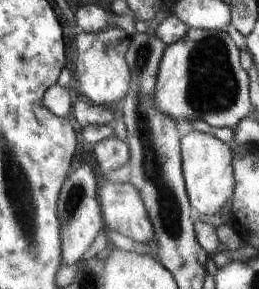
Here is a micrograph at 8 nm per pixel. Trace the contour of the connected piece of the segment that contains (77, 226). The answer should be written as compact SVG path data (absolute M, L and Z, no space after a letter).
M87 164L80 166L76 172L72 172L64 179L57 213L61 224L61 264L77 264L105 225L97 193L97 179Z

